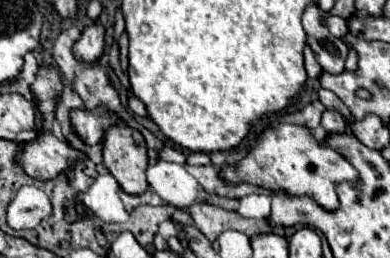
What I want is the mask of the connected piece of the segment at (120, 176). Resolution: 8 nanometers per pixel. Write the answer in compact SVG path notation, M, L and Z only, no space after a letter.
M109 128L103 140L103 166L127 194L143 194L149 188L145 180L147 148L139 130Z

